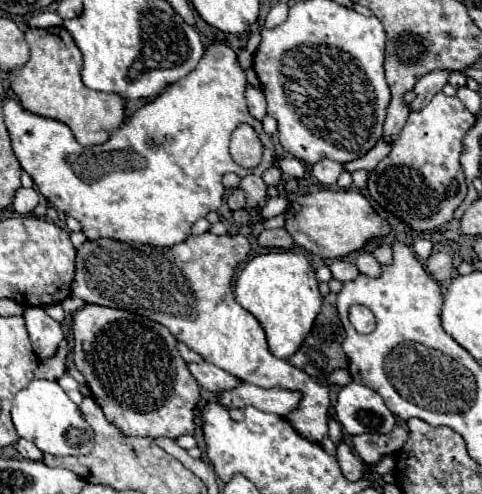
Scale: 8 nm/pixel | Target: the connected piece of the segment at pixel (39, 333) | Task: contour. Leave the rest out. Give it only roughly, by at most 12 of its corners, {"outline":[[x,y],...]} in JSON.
{"outline":[[26,308],[36,356],[54,356],[64,340],[60,324],[42,308]]}

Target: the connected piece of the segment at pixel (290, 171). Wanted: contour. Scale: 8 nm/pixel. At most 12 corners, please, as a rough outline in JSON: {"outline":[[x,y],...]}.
{"outline":[[293,156],[278,158],[280,170],[301,179],[303,163]]}

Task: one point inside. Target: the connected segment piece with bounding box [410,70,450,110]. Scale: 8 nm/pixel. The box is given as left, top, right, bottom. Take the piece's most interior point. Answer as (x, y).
(429, 84)

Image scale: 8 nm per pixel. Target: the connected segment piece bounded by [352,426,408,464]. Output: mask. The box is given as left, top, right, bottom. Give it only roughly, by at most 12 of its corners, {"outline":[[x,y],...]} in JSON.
{"outline":[[394,426],[388,434],[352,438],[356,454],[366,464],[394,454],[408,440],[408,432]]}

